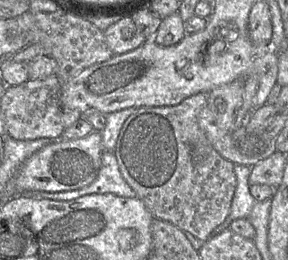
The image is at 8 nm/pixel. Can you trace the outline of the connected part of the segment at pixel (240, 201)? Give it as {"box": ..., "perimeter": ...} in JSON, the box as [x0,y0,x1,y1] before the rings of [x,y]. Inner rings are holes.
{"box":[212,164,256,235],"perimeter":[[[234,164],[236,175],[236,189],[232,199],[230,212],[227,218],[212,232],[212,235],[219,234],[230,228],[232,221],[239,218],[249,217],[256,202],[250,192],[249,177],[251,174],[250,166]]]}

